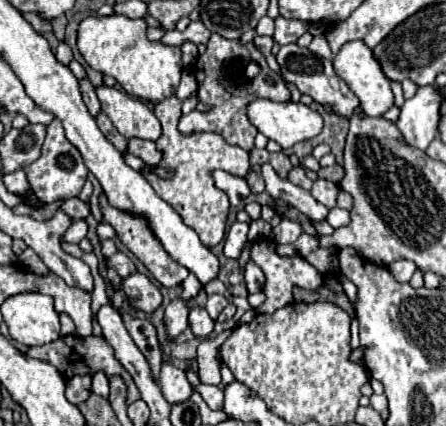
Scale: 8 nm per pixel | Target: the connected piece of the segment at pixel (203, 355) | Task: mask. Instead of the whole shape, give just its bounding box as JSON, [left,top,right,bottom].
[197,330,229,384]

